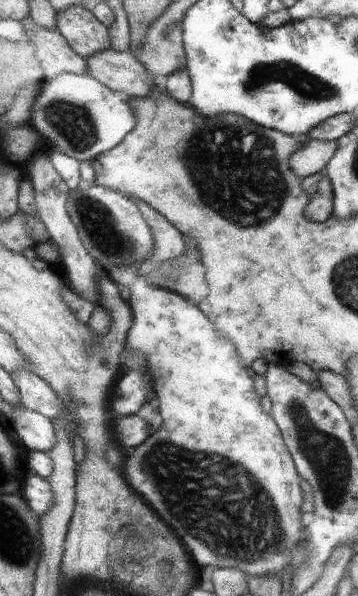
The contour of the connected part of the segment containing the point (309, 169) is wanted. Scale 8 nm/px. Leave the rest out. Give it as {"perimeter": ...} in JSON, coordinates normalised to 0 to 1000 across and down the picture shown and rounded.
{"perimeter":[[[852,235],[816,257],[807,279],[841,299],[905,289],[913,273],[930,265],[939,253],[939,235]]]}

